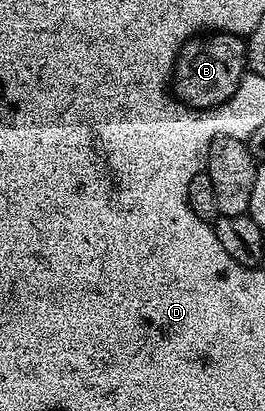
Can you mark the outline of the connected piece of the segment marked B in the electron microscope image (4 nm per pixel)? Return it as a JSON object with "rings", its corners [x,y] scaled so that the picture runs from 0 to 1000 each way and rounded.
{"rings":[[[777,80],[717,90],[668,129],[645,185],[645,224],[683,251],[740,270],[804,270],[902,212],[932,175],[921,88],[891,80]]]}

